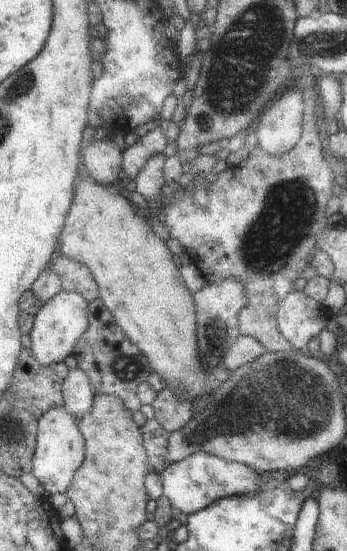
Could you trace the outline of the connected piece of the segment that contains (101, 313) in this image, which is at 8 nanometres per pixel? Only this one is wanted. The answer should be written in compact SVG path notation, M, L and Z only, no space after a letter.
M97 297L89 303L88 330L76 344L73 356L78 368L83 370L94 386L96 394L115 395L122 398L129 410L140 409L136 388L147 380L150 366L146 354L125 334L117 324L110 308Z

